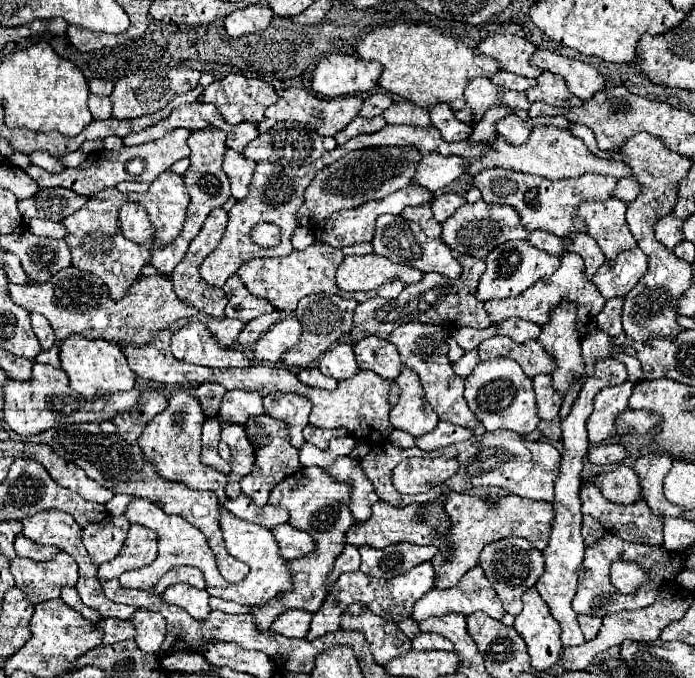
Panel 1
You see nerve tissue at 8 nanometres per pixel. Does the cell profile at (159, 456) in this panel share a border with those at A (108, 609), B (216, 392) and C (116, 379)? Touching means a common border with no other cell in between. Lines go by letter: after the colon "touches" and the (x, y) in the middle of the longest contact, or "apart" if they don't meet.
A: apart
B: touches (200, 405)
C: apart

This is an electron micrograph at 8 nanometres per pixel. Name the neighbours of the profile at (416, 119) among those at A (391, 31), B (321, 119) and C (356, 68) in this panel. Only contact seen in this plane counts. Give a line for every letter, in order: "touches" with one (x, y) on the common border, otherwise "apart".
A: touches (413, 102)
B: apart
C: apart

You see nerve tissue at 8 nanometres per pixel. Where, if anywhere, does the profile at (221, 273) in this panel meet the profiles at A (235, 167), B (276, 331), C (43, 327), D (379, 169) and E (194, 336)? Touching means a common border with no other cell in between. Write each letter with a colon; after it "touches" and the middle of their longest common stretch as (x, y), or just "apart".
A: touches (249, 183)
B: apart
C: apart
D: touches (303, 198)
E: apart

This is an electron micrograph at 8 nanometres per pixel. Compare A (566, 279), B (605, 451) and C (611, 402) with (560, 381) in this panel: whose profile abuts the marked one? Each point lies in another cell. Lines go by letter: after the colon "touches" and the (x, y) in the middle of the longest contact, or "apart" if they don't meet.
A: touches (576, 310)
B: apart
C: apart

